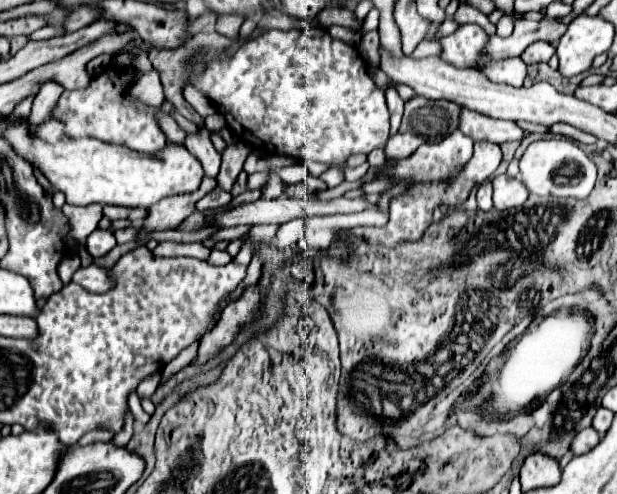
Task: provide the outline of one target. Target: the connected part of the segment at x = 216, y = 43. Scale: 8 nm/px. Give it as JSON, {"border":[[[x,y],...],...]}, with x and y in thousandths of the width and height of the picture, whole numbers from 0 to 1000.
{"border":[[[337,61],[337,65],[321,65],[321,69],[314,69],[298,93],[292,93],[292,97],[285,97],[285,101],[253,101],[253,97],[246,97],[246,101],[240,105],[240,117],[243,117],[246,134],[259,146],[259,162],[263,162],[263,174],[266,174],[266,194],[269,194],[269,202],[276,202],[276,206],[285,215],[285,223],[288,223],[298,239],[305,239],[308,247],[314,247],[321,259],[331,259],[331,239],[295,198],[295,170],[305,166],[301,158],[305,158],[308,146],[324,146],[324,142],[331,142],[334,126],[337,126],[340,117],[347,117],[353,101],[370,97],[370,93],[376,93],[379,85],[389,85],[389,81],[389,75],[386,81],[379,81],[379,77],[366,77],[366,73],[353,69],[350,61]]]}

